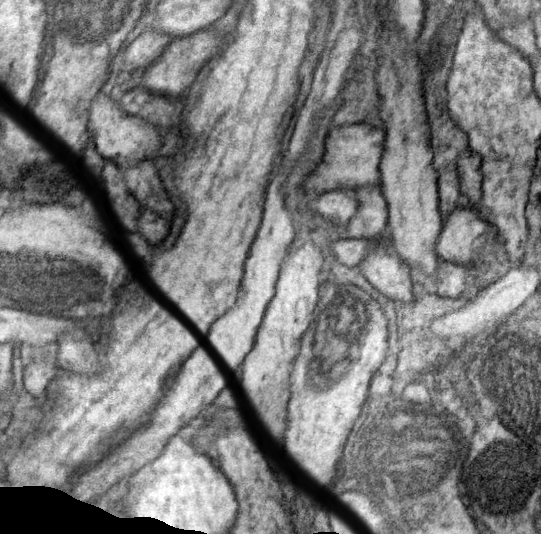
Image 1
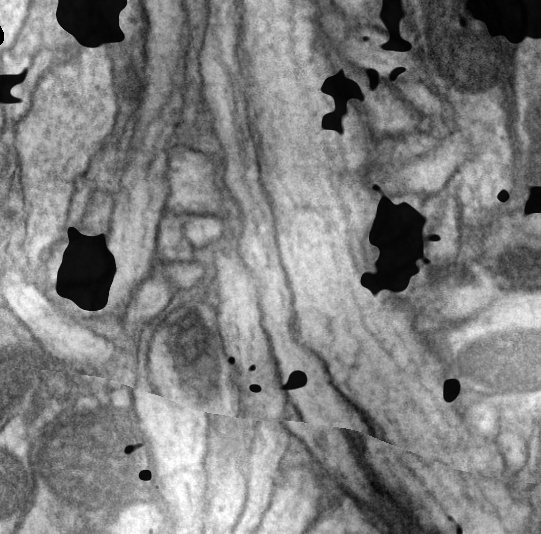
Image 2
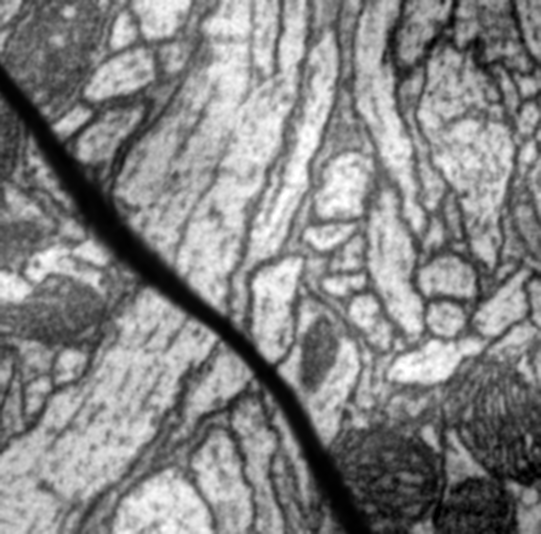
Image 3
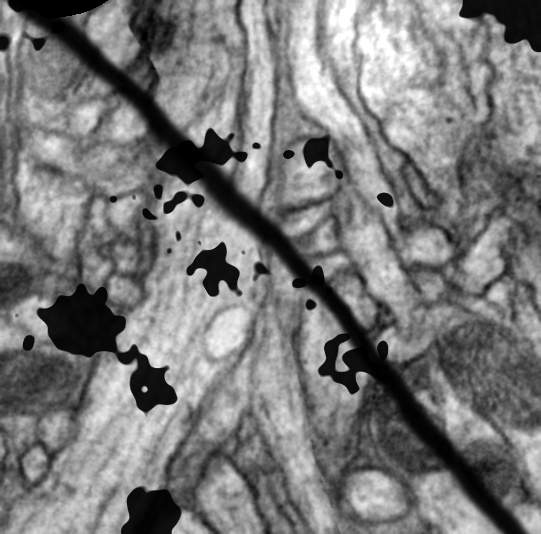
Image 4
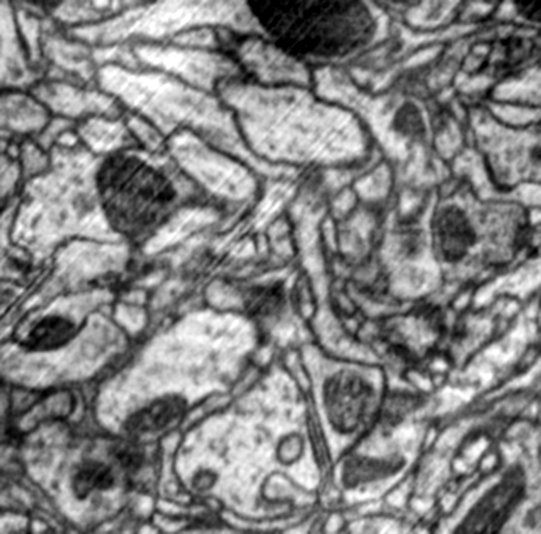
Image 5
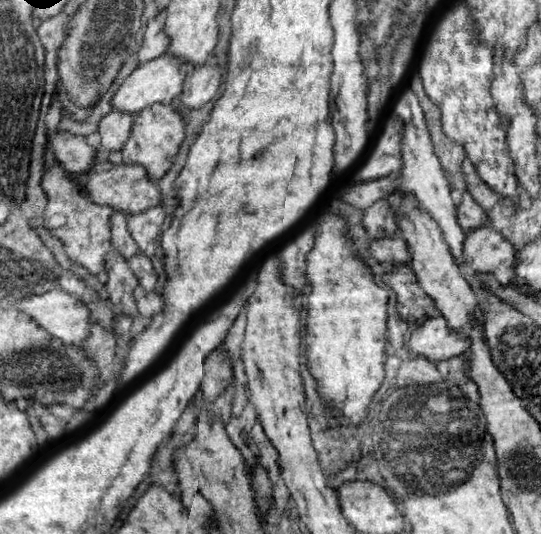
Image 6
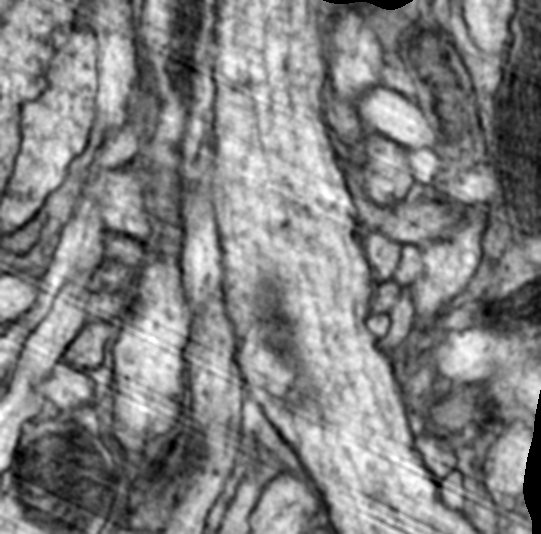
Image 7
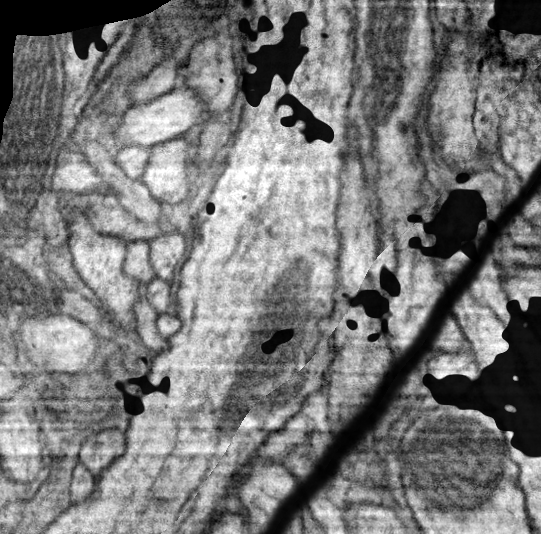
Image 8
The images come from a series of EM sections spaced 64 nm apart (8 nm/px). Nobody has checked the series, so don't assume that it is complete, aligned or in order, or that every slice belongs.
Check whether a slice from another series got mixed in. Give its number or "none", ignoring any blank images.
5

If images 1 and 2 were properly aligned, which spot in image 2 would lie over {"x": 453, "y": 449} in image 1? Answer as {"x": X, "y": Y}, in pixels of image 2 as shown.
{"x": 44, "y": 457}

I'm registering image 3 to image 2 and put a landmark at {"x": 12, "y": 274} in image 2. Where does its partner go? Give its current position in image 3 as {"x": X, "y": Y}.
{"x": 512, "y": 289}

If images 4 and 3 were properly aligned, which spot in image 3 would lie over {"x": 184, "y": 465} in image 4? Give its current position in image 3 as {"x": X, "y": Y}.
{"x": 178, "y": 422}

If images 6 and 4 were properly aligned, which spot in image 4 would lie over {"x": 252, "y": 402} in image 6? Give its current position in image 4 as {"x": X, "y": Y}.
{"x": 258, "y": 430}

